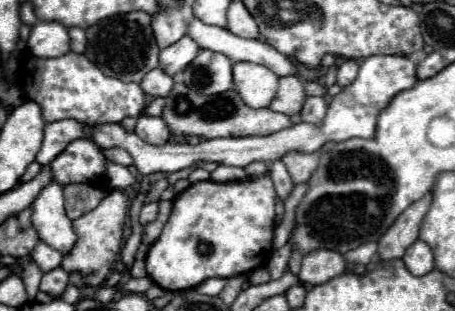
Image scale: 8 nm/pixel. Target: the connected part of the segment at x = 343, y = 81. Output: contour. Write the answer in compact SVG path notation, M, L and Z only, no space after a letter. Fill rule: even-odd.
M344 61L340 67L338 67L338 85L340 87L346 87L350 85L358 75L358 63L356 61Z

